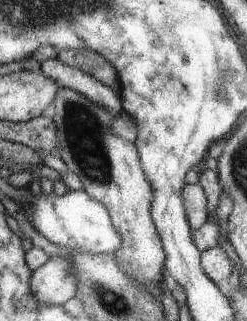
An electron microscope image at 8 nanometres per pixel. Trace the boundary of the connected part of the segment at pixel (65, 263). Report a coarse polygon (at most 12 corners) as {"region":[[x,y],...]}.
{"region":[[50,257],[32,271],[40,304],[62,305],[78,280],[68,258]]}

